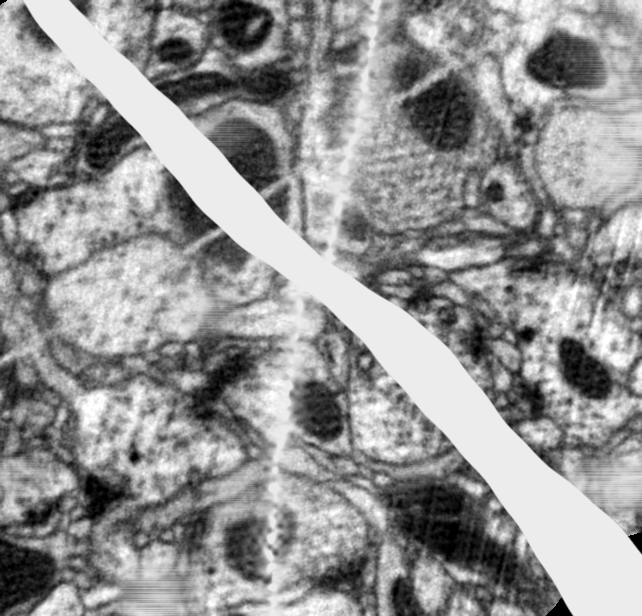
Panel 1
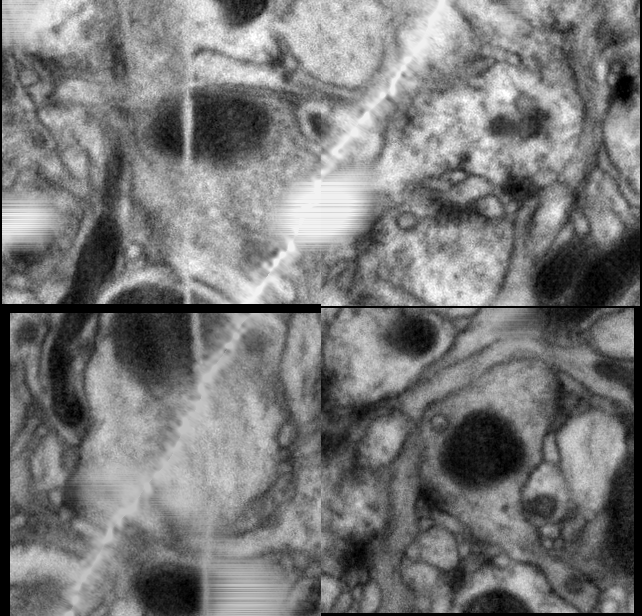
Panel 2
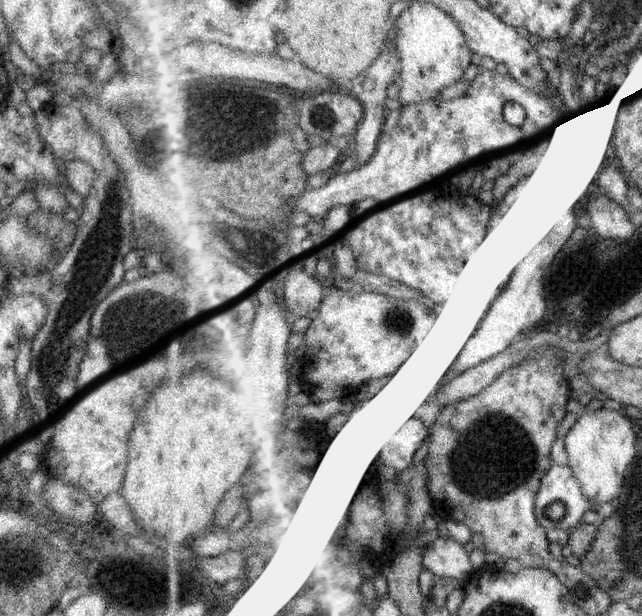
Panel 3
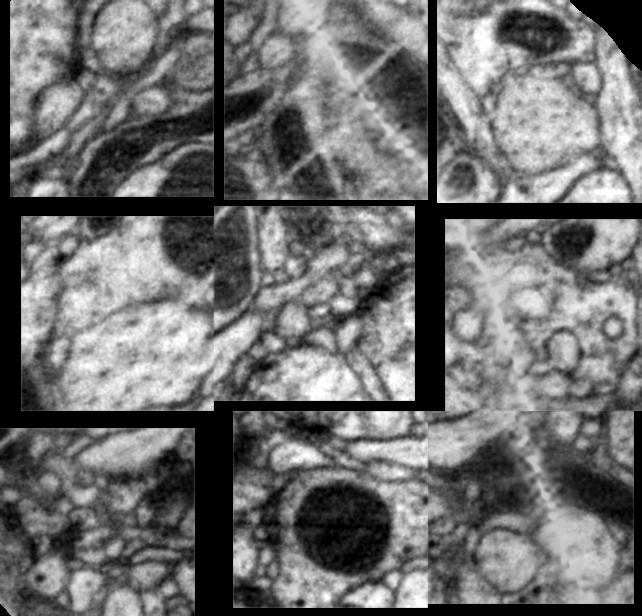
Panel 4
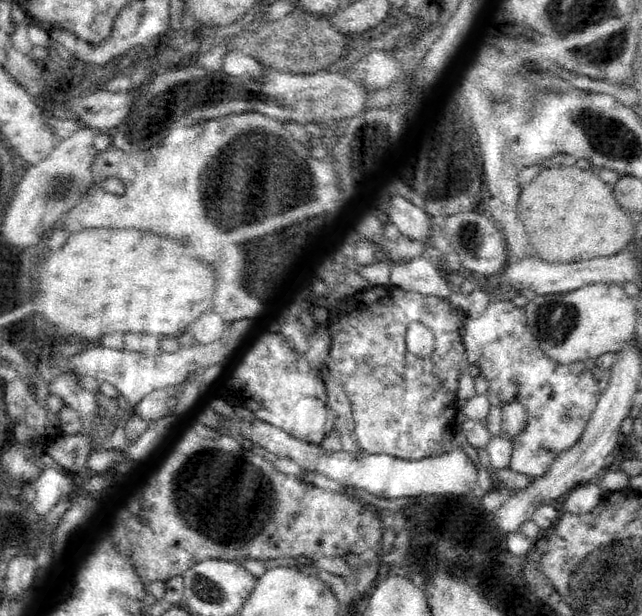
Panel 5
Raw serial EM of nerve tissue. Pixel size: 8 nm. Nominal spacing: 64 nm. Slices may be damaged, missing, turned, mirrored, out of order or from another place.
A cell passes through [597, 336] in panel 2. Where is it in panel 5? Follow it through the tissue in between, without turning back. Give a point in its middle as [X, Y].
[399, 612]

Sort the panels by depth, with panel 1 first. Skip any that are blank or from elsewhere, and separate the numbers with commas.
1, 2, 3, 4, 5

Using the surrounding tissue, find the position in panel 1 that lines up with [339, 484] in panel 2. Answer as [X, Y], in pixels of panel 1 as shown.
[160, 440]

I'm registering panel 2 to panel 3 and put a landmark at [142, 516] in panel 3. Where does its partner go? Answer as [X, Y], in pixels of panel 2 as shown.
[177, 527]

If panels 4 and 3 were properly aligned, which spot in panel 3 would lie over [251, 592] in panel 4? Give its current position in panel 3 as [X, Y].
[474, 570]

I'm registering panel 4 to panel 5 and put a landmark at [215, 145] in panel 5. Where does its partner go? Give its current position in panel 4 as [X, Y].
[158, 187]

